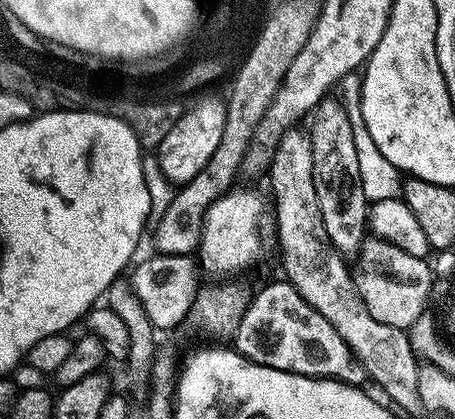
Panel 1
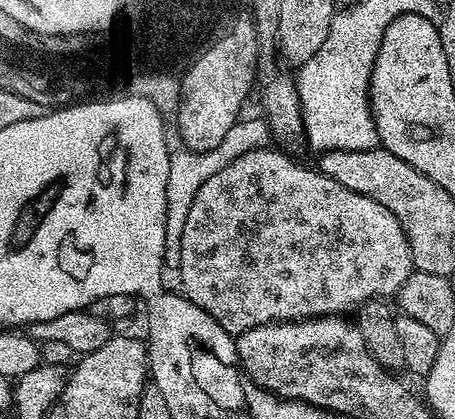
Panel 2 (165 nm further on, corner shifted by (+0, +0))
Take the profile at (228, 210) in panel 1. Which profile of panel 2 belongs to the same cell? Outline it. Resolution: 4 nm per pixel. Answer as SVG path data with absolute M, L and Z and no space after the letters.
M261 146L234 158L218 174L206 178L202 186L194 194L194 202L190 202L190 214L186 214L186 226L182 226L182 242L180 243L180 275L179 291L194 306L206 310L222 330L239 334L258 324L271 324L277 320L307 320L310 316L339 316L348 314L364 303L366 298L392 298L399 293L402 282L414 271L410 246L406 242L406 234L394 218L394 214L376 202L374 198L366 198L354 190L342 186L342 182L334 182L334 178L326 178L315 167L307 168L296 160L291 160L284 152L275 152L269 146Z

